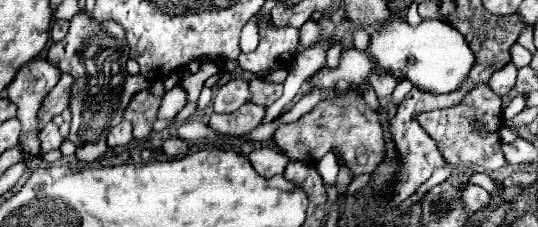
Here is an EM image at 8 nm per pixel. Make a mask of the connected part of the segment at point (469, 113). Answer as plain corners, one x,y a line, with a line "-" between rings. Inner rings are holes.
476,84
472,90
466,92
462,102
458,102
456,106
420,112
416,120
426,130
426,134
436,142
444,160
456,164
460,170
470,168
470,166
481,166
484,170
493,171
505,166
506,163
502,148
500,148
502,142
496,134
498,128
502,128
500,106
502,106
500,96
496,96
488,84
-
474,120
478,120
486,128
486,134
482,134
480,130
472,126

